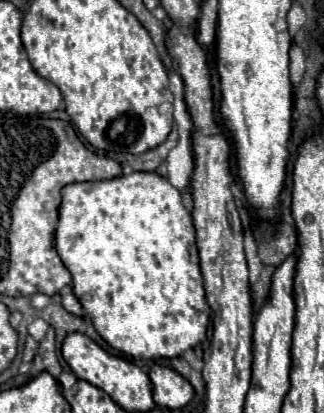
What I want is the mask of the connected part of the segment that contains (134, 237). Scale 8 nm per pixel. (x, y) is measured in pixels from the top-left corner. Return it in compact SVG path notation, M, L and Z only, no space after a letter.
M134 172L130 176L118 176L114 180L104 182L80 182L80 184L68 184L62 190L62 206L60 206L60 222L56 228L56 250L62 258L64 266L72 274L72 290L82 304L84 312L92 320L98 334L118 352L132 356L132 358L144 358L144 360L158 360L158 358L176 358L182 356L188 348L194 348L206 338L206 328L210 322L208 302L204 286L202 286L202 272L198 266L198 248L196 248L196 236L194 236L194 224L192 216L184 208L182 194L170 186L170 182L156 172Z

